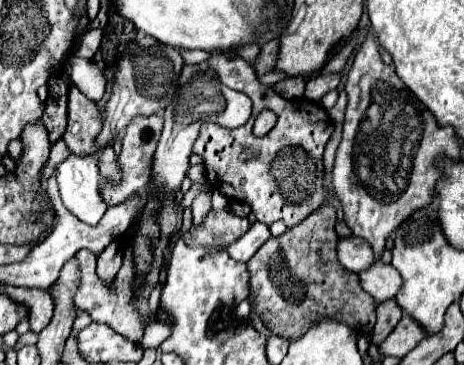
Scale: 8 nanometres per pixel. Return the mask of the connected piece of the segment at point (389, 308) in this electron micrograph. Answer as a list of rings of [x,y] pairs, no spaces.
[[[383,301],[377,305],[377,323],[373,327],[373,345],[381,341],[395,329],[401,319],[401,307],[395,301]]]

